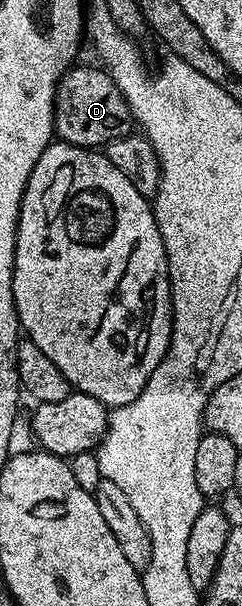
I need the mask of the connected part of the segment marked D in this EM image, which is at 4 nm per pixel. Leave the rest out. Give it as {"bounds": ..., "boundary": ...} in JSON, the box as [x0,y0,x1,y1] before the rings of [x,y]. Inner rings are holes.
{"bounds":[53,66,133,150],"boundary":[[[99,66],[79,67],[68,68],[67,73],[59,79],[59,89],[55,91],[53,132],[64,144],[76,144],[78,148],[95,150],[128,135],[133,128],[133,117],[126,98],[106,70]]]}

